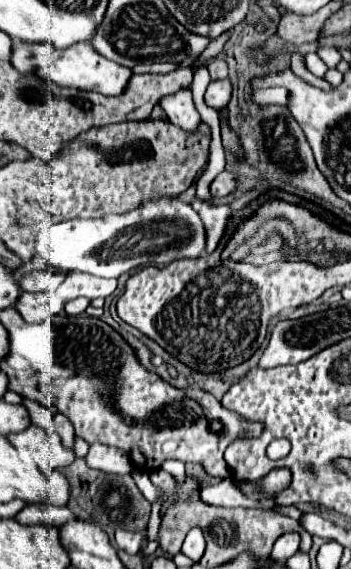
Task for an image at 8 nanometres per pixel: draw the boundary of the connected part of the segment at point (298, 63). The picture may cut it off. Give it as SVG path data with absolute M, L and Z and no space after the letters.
M294 51L294 53L292 53L292 61L290 61L290 65L292 65L292 71L294 71L298 77L306 79L310 85L316 85L316 87L328 89L328 85L326 85L320 77L314 77L314 75L306 69L306 65L304 65L304 57L302 57L298 51Z

